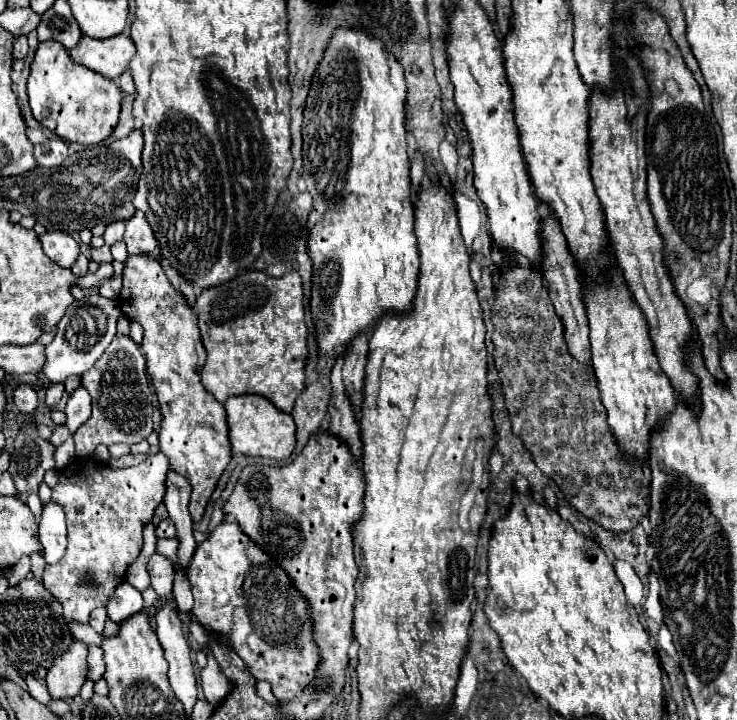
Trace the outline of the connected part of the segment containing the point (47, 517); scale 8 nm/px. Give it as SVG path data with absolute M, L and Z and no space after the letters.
M48 502L42 506L40 526L40 542L44 546L44 558L48 564L56 564L66 550L66 518L64 510L56 506L56 502Z

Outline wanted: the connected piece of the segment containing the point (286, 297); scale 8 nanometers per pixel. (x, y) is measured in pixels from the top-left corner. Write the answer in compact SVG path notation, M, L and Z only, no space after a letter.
M264 272L240 274L226 284L204 290L198 296L196 312L208 355L206 366L200 372L204 388L210 390L210 394L214 394L220 402L226 402L230 396L240 394L260 394L274 402L280 410L292 412L294 400L306 388L304 366L308 358L308 328L304 322L304 290L300 274L290 272L278 278Z

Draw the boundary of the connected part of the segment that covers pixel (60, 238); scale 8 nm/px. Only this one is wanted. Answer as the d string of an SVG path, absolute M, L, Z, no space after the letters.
M44 232L40 236L40 242L44 254L62 268L72 268L80 254L80 244L70 234L64 232Z

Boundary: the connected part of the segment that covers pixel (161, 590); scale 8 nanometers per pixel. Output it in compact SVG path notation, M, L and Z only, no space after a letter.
M154 552L148 558L146 570L152 578L152 588L160 598L172 598L172 584L174 584L174 564L160 552Z

